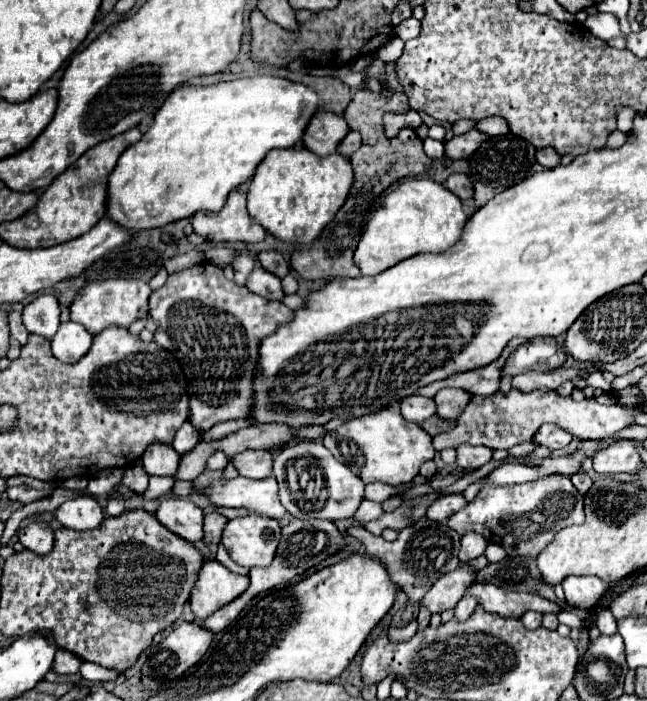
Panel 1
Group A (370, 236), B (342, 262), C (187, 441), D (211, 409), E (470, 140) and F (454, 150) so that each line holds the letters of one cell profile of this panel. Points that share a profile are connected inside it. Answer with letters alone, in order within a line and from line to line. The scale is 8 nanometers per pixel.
A
B
C
D
E F

